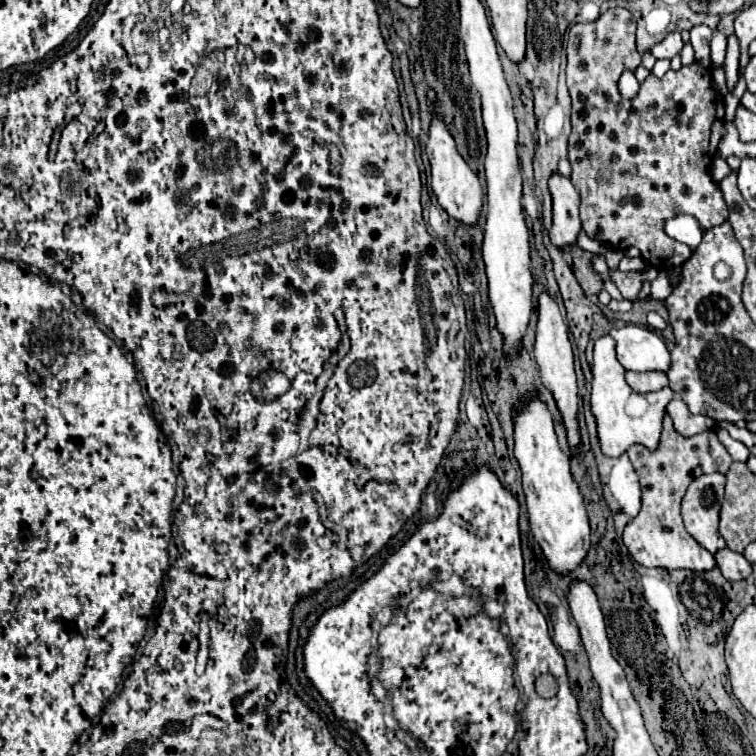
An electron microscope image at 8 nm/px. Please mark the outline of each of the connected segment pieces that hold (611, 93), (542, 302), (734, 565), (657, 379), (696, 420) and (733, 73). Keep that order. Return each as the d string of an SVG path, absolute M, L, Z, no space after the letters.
M609 9L605 11L597 21L593 23L575 23L569 31L569 43L567 43L567 87L569 87L569 93L571 93L571 99L573 99L573 111L571 111L571 123L573 123L573 133L569 137L569 161L571 161L571 183L573 187L579 191L579 197L581 197L581 223L583 223L583 231L593 237L593 239L599 239L603 243L607 243L609 247L613 249L627 249L631 245L635 245L639 251L641 251L641 257L647 261L647 265L659 269L659 271L673 271L675 267L683 265L689 257L691 257L691 247L685 245L685 243L679 243L675 239L671 239L667 233L665 233L665 221L669 217L673 217L673 213L693 213L699 223L703 225L703 229L709 229L713 225L719 225L721 221L727 219L729 211L727 211L727 205L721 197L721 189L719 185L711 179L709 175L709 165L713 161L713 157L717 155L717 143L719 139L725 135L725 127L723 127L723 115L725 115L725 109L723 109L723 97L713 89L713 83L711 83L711 71L705 69L703 65L697 65L697 61L693 65L687 65L687 67L681 67L679 71L667 71L665 77L657 79L655 75L647 77L647 81L641 83L641 89L639 89L639 95L631 101L623 99L617 91L617 81L621 77L621 73L625 69L629 71L635 71L637 65L641 63L641 55L635 47L635 19L633 15L627 11L627 9Z
M539 295L539 323L537 323L537 341L535 341L535 359L543 377L545 387L553 393L557 407L563 415L563 423L567 427L567 439L571 447L579 445L579 431L577 431L577 407L579 407L579 397L577 397L577 381L575 381L575 371L573 371L573 351L569 343L569 333L567 325L559 313L557 303L547 295Z
M727 547L715 553L715 561L727 581L741 581L751 575L749 561L741 553L733 553Z
M627 371L625 379L637 393L658 391L669 384L667 375L661 371L645 371L645 373Z
M673 397L671 403L667 405L667 413L671 415L673 423L675 423L675 431L681 433L681 435L695 435L699 431L705 431L705 429L711 429L715 427L715 421L711 417L705 417L705 415L693 415L687 405L683 403L681 397Z
M729 35L729 45L727 45L727 57L725 57L725 75L727 75L727 87L729 91L735 89L737 79L739 79L739 45L737 45L737 37Z

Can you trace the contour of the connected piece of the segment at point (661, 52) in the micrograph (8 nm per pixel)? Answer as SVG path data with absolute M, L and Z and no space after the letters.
M669 33L663 41L659 41L659 43L651 49L651 55L653 55L655 59L671 59L671 57L675 57L675 55L681 53L683 45L685 45L685 43L683 43L683 39L681 39L679 33Z

